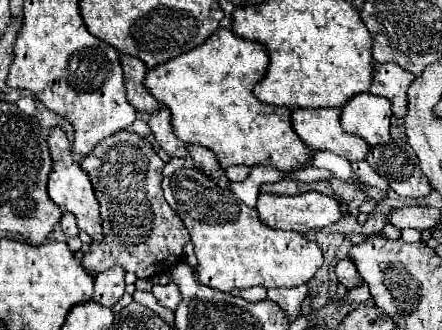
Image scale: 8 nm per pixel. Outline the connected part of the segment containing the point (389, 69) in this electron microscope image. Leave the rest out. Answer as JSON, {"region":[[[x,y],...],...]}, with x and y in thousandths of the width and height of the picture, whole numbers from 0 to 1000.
{"region":[[[846,197],[846,252],[837,264],[837,282],[878,294],[887,306],[891,355],[914,355],[923,330],[923,270],[937,239],[941,233],[932,221],[919,221],[905,197]]]}

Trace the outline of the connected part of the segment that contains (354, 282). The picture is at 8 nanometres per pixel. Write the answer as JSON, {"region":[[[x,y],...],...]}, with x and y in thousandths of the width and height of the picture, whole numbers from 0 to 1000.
{"region":[[[787,779],[774,785],[774,791],[765,791],[765,803],[760,803],[756,821],[760,821],[765,852],[769,852],[783,876],[796,876],[796,870],[814,870],[814,864],[819,864],[819,839],[810,833],[801,797],[796,797]]]}

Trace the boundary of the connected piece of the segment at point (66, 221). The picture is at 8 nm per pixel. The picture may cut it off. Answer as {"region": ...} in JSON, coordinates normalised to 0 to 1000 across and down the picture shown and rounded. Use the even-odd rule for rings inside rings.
{"region":[[[145,645],[145,652],[140,652],[136,682],[140,682],[140,700],[145,700],[145,712],[149,712],[154,724],[158,724],[158,718],[176,718],[181,694],[176,694],[172,664],[167,664],[167,652],[163,652],[163,645]]]}

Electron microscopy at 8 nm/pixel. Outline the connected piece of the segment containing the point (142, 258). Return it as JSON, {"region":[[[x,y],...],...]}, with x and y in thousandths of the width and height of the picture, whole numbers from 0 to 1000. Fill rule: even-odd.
{"region":[[[267,397],[240,415],[240,427],[231,427],[231,439],[213,452],[213,464],[195,470],[181,488],[181,506],[208,542],[217,597],[226,609],[226,652],[231,652],[231,688],[235,688],[235,724],[208,730],[204,742],[208,755],[199,773],[190,773],[186,803],[204,815],[208,827],[231,827],[258,803],[271,803],[281,821],[299,821],[317,845],[371,827],[385,809],[394,809],[407,791],[416,742],[430,730],[430,712],[412,664],[394,645],[394,633],[376,615],[367,591],[371,488],[353,470],[353,458],[344,452],[344,433],[303,397]]]}

